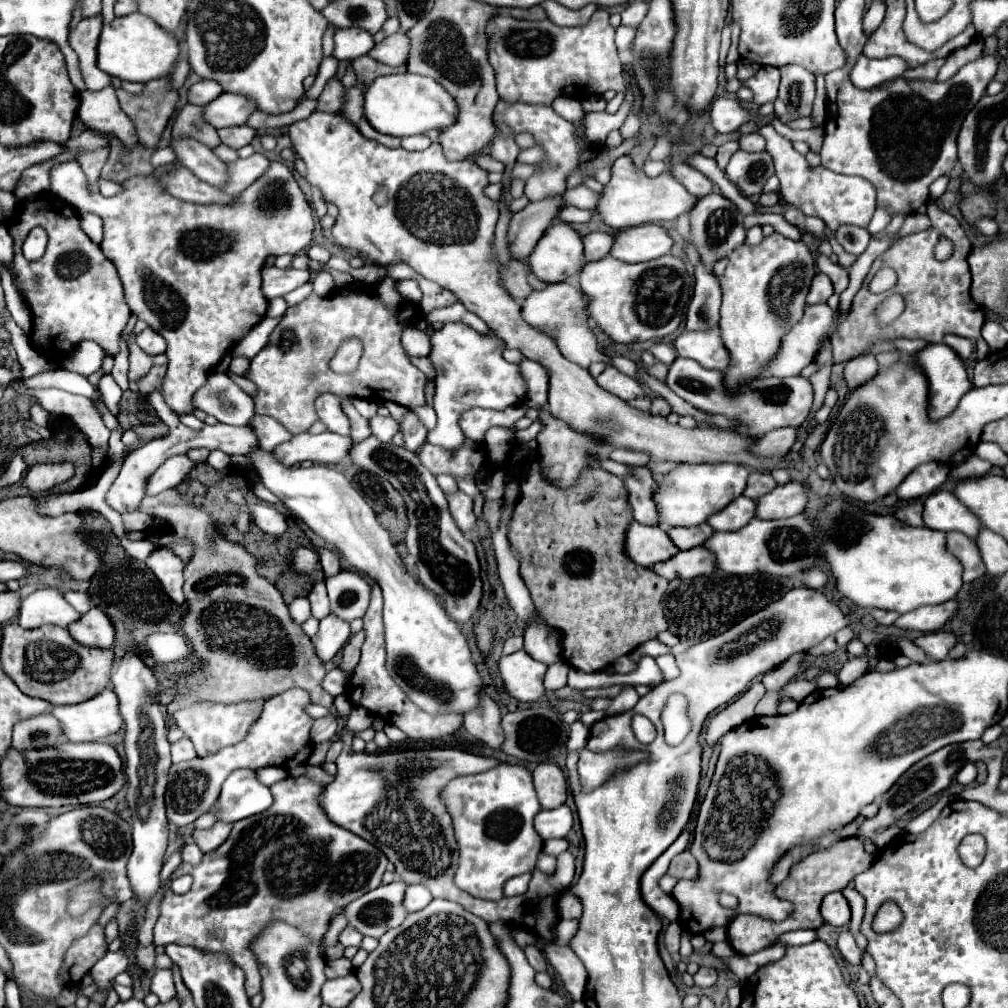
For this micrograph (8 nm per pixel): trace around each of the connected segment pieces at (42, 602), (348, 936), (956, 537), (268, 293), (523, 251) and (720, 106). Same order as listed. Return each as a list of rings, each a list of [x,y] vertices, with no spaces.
[[[44,588],[32,592],[22,600],[18,612],[18,624],[22,628],[38,628],[44,624],[54,624],[66,628],[70,622],[78,620],[80,614],[64,600],[62,592],[56,588]]]
[[[344,928],[344,932],[340,934],[340,944],[342,946],[356,946],[356,948],[360,948],[360,944],[362,944],[363,935],[360,932],[354,932],[354,928]]]
[[[948,532],[946,534],[946,548],[964,568],[964,582],[974,582],[986,574],[986,568],[982,564],[980,552],[972,538],[962,536],[960,532]]]
[[[276,266],[262,268],[262,292],[268,300],[288,294],[290,290],[300,288],[308,280],[310,280],[308,270],[294,270],[294,268],[280,270]]]
[[[554,196],[550,200],[530,202],[524,210],[512,214],[512,220],[508,224],[508,248],[512,260],[526,264],[528,254],[536,246],[544,228],[548,228],[556,220],[562,204],[562,198]]]
[[[716,98],[710,106],[712,126],[718,132],[736,132],[742,124],[750,122],[754,116],[750,110],[742,108],[734,98]]]

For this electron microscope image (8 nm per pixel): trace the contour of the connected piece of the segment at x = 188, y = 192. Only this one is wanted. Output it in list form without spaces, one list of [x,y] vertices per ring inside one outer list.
[[[178,168],[172,174],[166,174],[162,178],[158,178],[160,184],[164,184],[164,188],[186,202],[194,202],[194,204],[232,204],[234,196],[198,180],[194,174],[190,174],[188,168]]]

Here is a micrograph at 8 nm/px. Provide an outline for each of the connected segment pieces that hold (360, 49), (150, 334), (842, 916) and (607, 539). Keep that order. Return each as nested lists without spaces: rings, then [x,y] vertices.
[[[348,28],[348,30],[336,30],[336,48],[334,56],[338,60],[356,60],[364,54],[368,54],[374,48],[372,34],[362,28]]]
[[[146,328],[146,330],[140,332],[138,346],[140,346],[146,354],[150,354],[150,356],[154,356],[154,354],[164,354],[164,350],[166,350],[166,340],[164,340],[158,332],[154,332],[152,328]]]
[[[830,892],[820,904],[820,914],[830,926],[844,926],[850,922],[850,906],[842,892]]]
[[[534,462],[520,484],[520,490],[520,500],[516,502],[508,524],[508,540],[512,550],[518,554],[520,578],[530,590],[538,614],[564,634],[562,656],[570,666],[582,672],[604,670],[618,656],[630,654],[638,644],[654,640],[668,628],[660,608],[668,580],[660,578],[650,568],[634,564],[622,552],[626,524],[632,522],[632,516],[630,506],[626,504],[626,488],[622,488],[618,476],[598,466],[588,466],[574,486],[562,488],[548,480],[542,466]]]

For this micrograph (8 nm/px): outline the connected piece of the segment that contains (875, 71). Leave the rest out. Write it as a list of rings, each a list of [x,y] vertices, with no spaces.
[[[858,58],[850,78],[858,88],[874,88],[878,84],[882,84],[884,80],[890,78],[898,78],[902,76],[906,70],[910,70],[908,64],[904,64],[902,58]]]

